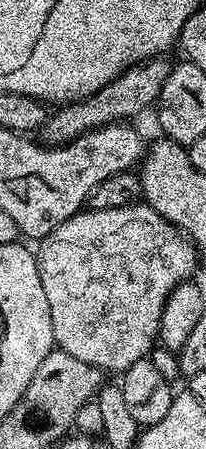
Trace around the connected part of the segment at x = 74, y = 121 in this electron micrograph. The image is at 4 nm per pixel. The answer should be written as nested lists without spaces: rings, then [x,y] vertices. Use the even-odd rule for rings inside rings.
[[[156,56],[142,63],[127,67],[125,73],[110,80],[108,85],[102,86],[96,93],[65,103],[58,110],[47,117],[40,131],[41,139],[47,145],[62,145],[71,142],[88,131],[98,130],[100,127],[118,124],[132,120],[130,118],[144,111],[149,105],[158,101],[160,88],[167,79],[171,68],[171,61],[162,56]]]

